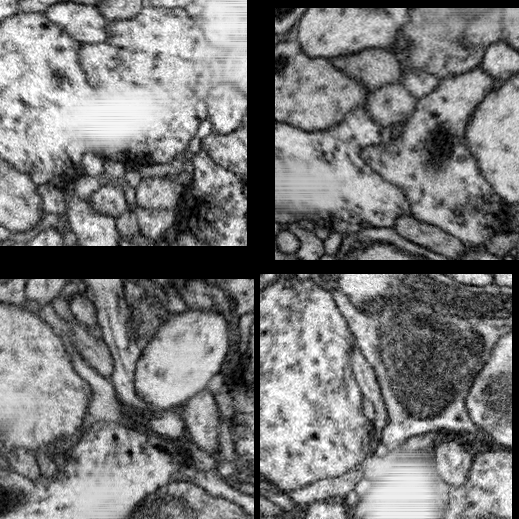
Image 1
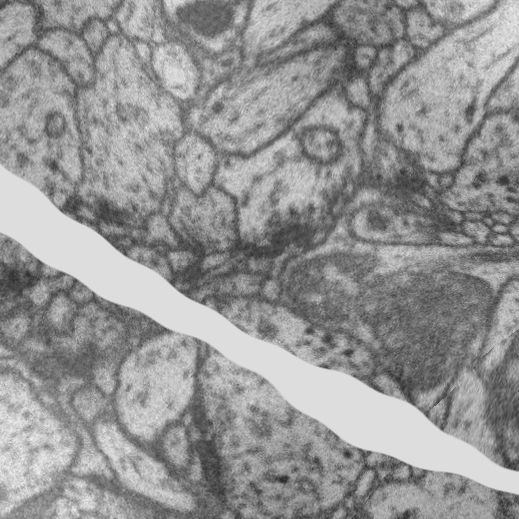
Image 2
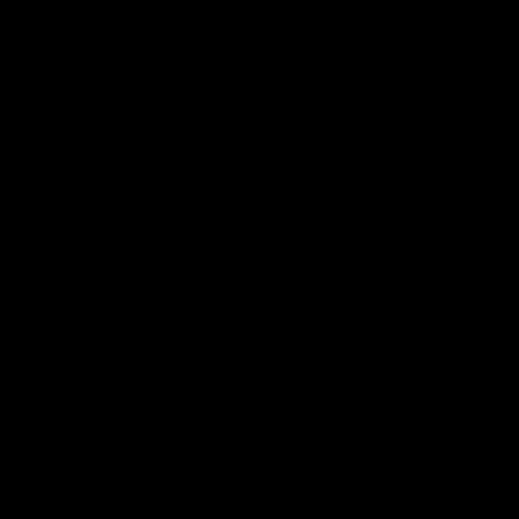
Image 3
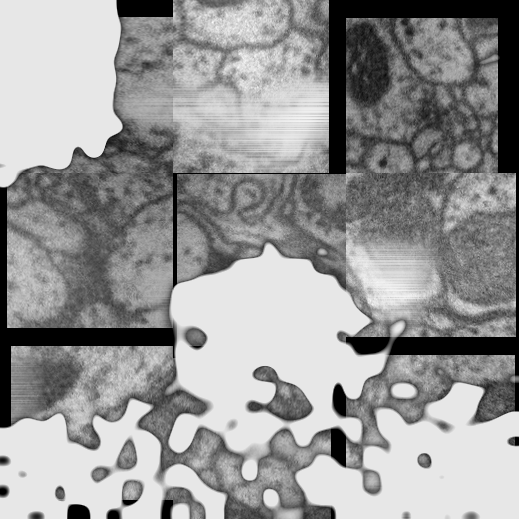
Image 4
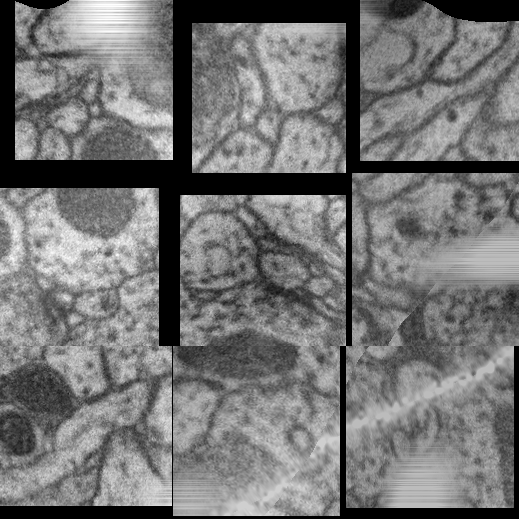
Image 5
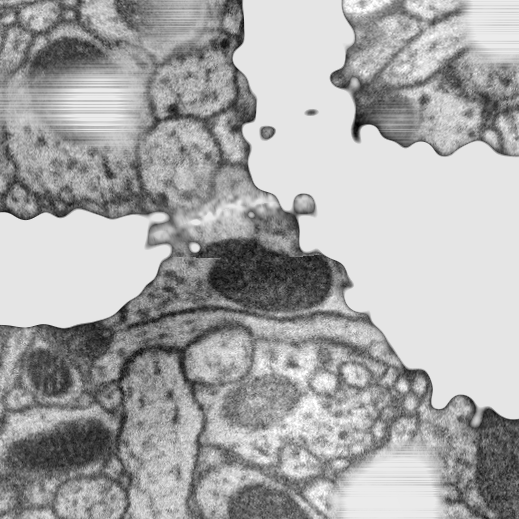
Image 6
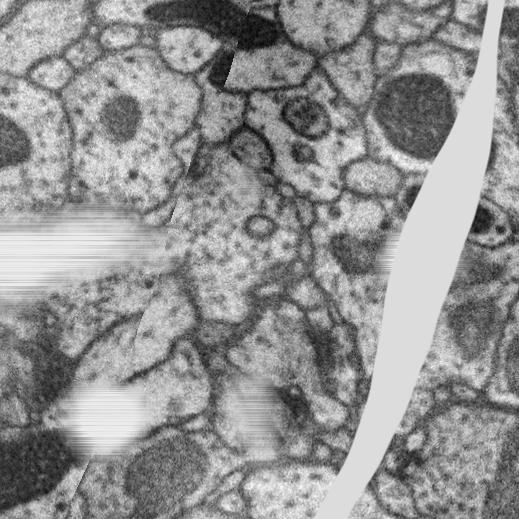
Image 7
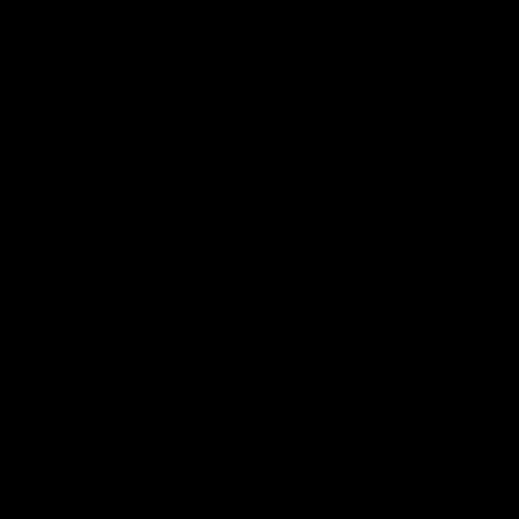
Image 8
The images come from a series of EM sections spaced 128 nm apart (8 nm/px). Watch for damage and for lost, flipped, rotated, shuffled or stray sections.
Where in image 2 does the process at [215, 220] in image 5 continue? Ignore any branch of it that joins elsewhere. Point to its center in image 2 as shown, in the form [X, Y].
[195, 163]

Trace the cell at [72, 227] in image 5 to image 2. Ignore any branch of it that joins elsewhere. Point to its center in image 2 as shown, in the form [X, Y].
[124, 143]

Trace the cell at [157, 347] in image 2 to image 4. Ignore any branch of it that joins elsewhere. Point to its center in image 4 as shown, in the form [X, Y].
[166, 248]

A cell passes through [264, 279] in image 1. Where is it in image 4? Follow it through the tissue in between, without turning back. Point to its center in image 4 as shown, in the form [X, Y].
[182, 163]

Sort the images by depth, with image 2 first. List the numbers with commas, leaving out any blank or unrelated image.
2, 1, 4, 7, 6, 5

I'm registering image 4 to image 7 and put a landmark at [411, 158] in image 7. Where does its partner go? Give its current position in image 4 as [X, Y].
[360, 116]

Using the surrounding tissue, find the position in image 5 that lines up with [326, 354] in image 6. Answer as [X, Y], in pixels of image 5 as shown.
[304, 439]

